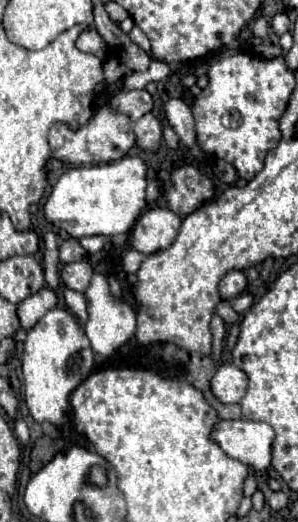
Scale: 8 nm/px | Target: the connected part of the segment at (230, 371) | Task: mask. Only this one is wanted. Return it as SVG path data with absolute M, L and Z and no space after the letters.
M221 364L211 380L213 394L223 404L237 404L247 392L247 374L235 364Z

